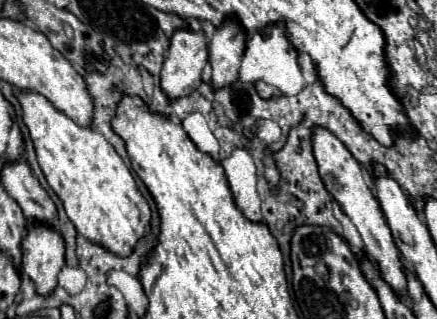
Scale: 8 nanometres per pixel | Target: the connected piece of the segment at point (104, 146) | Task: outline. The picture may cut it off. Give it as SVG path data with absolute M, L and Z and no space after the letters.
M19 92L23 120L35 144L39 166L63 200L69 220L89 242L125 258L131 256L139 238L151 232L151 208L135 184L133 174L115 148L93 128L81 128L71 118L35 92Z

